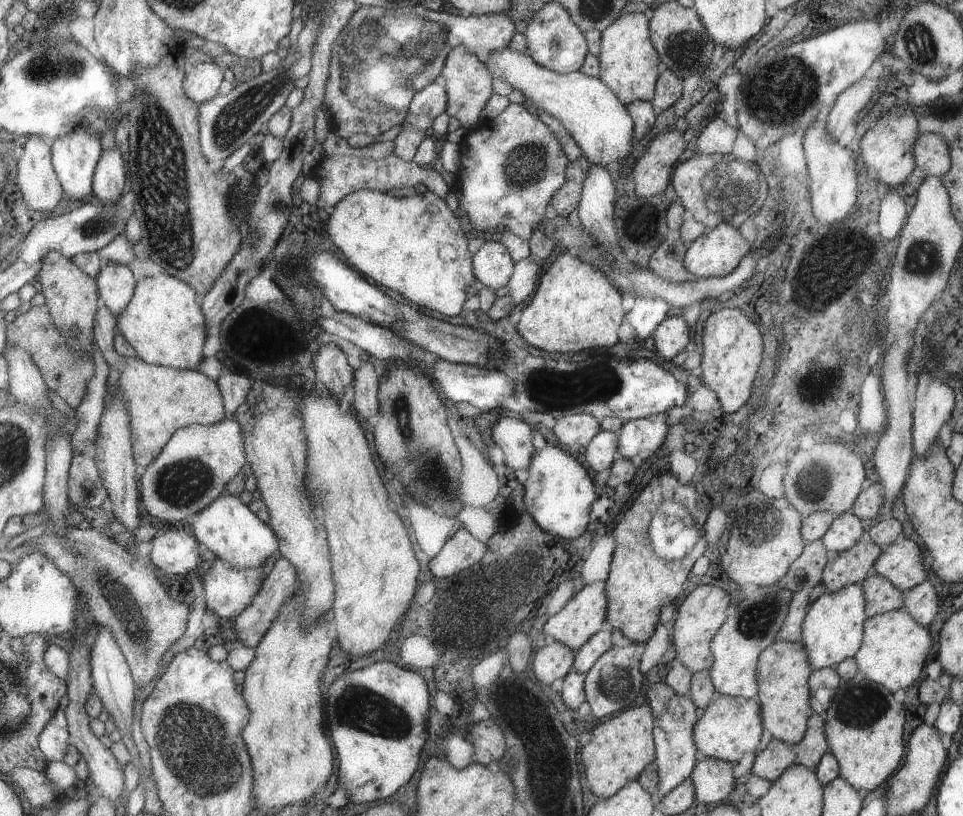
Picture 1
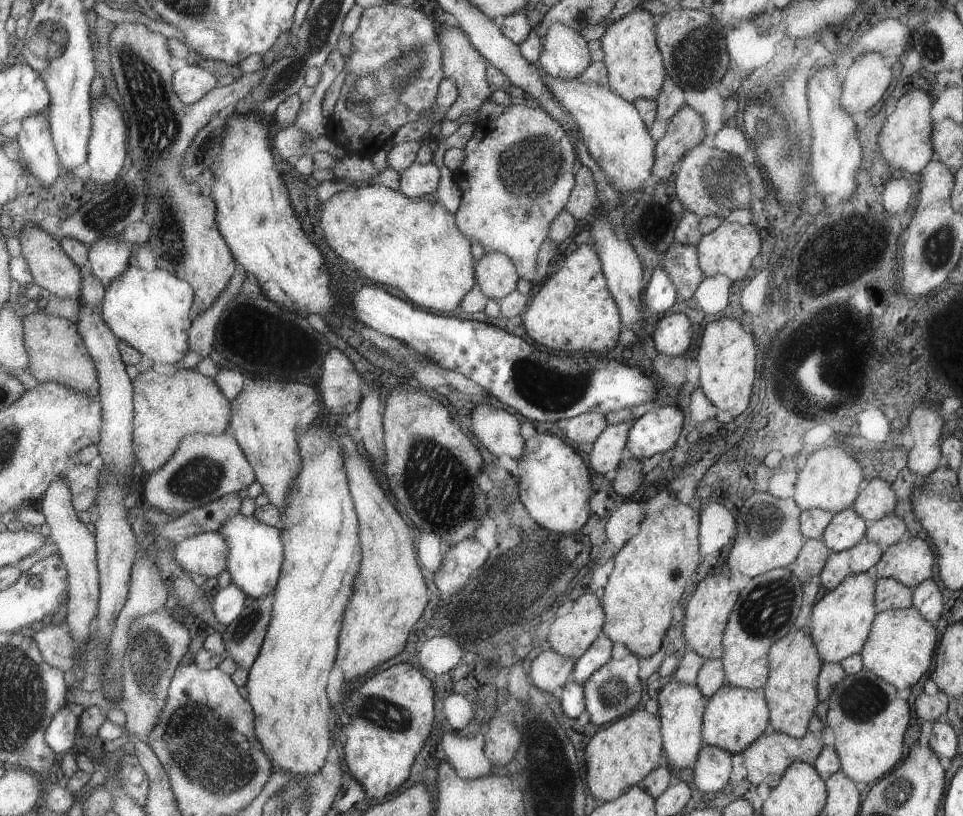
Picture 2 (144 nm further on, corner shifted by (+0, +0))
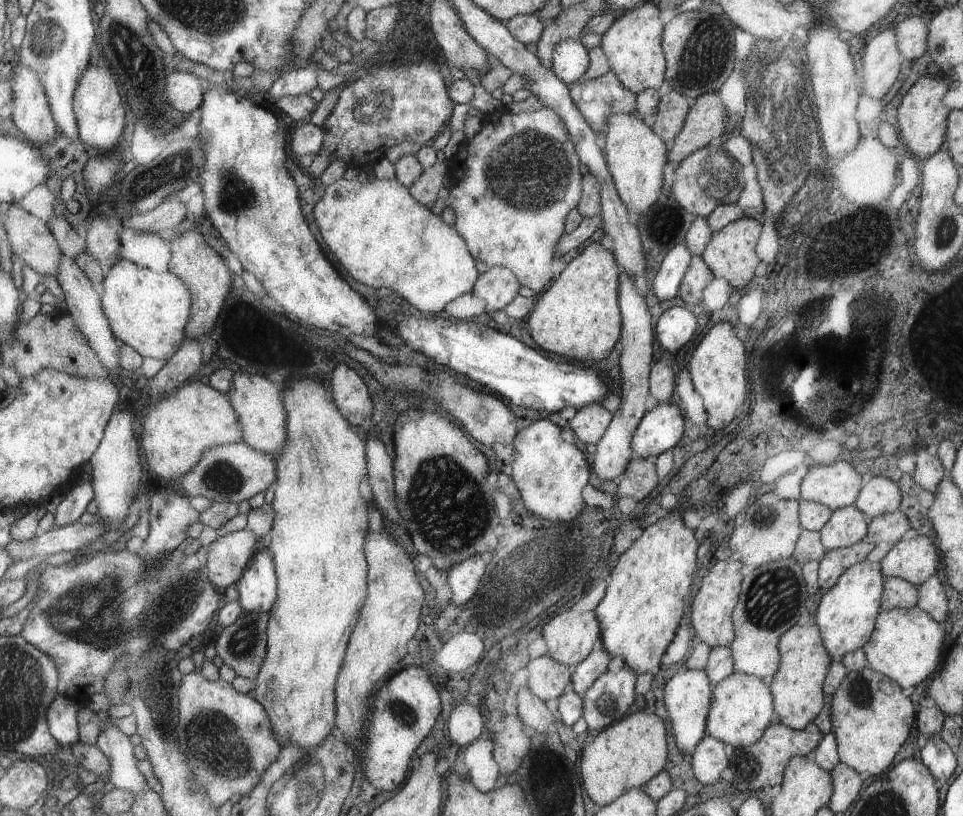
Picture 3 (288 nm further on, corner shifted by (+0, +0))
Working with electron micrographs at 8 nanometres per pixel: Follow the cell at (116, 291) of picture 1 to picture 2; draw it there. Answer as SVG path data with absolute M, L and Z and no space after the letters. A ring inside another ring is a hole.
M121 236L115 238L101 238L99 244L91 246L91 272L107 286L123 278L125 272L131 268L131 256L133 250L127 242L121 240Z

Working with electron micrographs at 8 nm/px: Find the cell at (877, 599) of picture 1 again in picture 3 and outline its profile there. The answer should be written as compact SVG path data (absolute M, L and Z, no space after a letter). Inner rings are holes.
M885 578L881 612L889 612L893 608L911 610L917 606L917 588L903 578Z

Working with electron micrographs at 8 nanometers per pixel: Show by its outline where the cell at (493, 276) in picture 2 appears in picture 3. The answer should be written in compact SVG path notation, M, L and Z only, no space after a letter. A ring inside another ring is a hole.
M493 266L481 274L473 294L489 302L489 310L485 314L491 316L497 310L505 310L519 296L519 288L521 288L521 280L515 276L511 268Z

